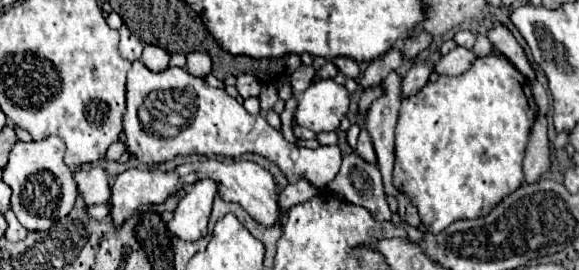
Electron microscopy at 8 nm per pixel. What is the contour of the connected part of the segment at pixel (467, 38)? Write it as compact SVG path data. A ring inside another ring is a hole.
M463 30L463 32L457 32L453 40L455 40L459 46L463 46L463 48L467 48L467 50L473 50L477 36L475 36L473 32L467 32L467 30Z

